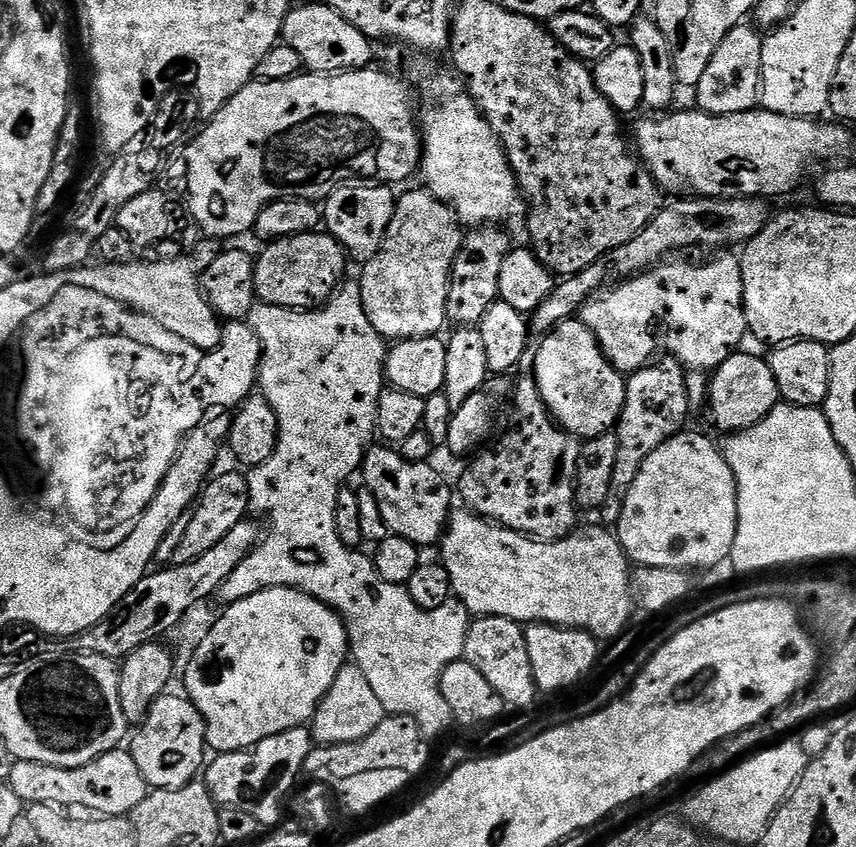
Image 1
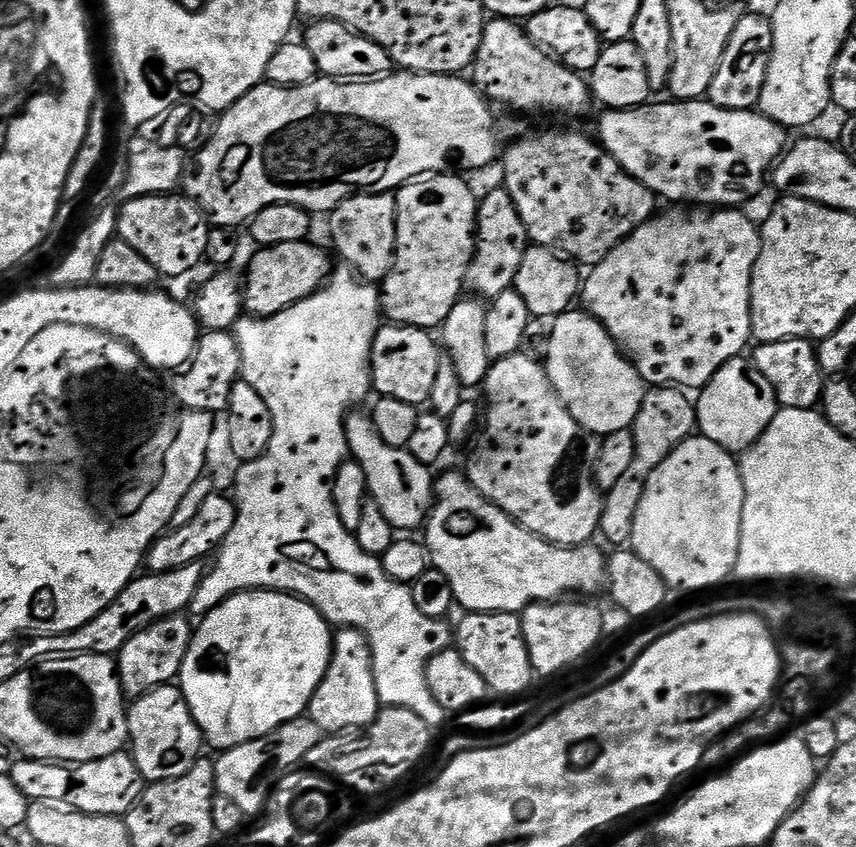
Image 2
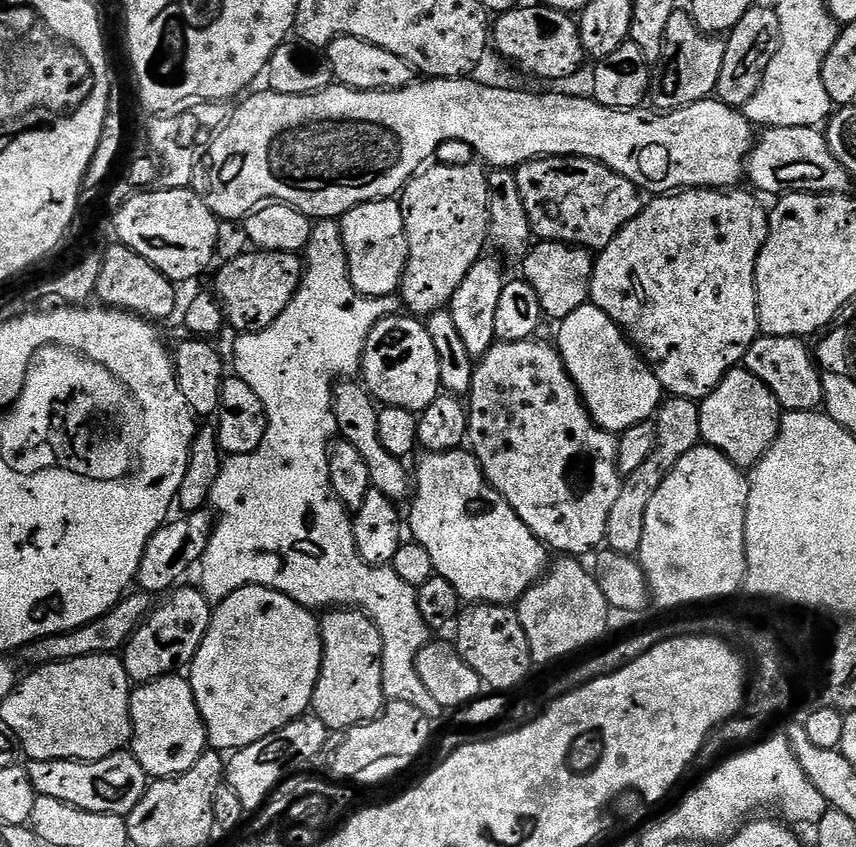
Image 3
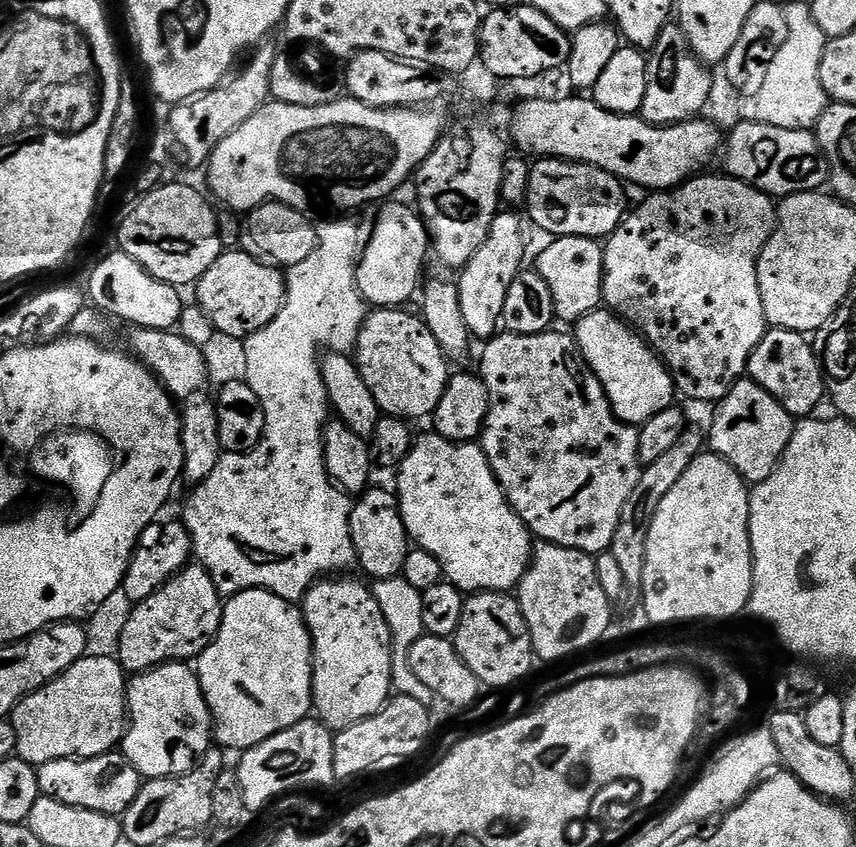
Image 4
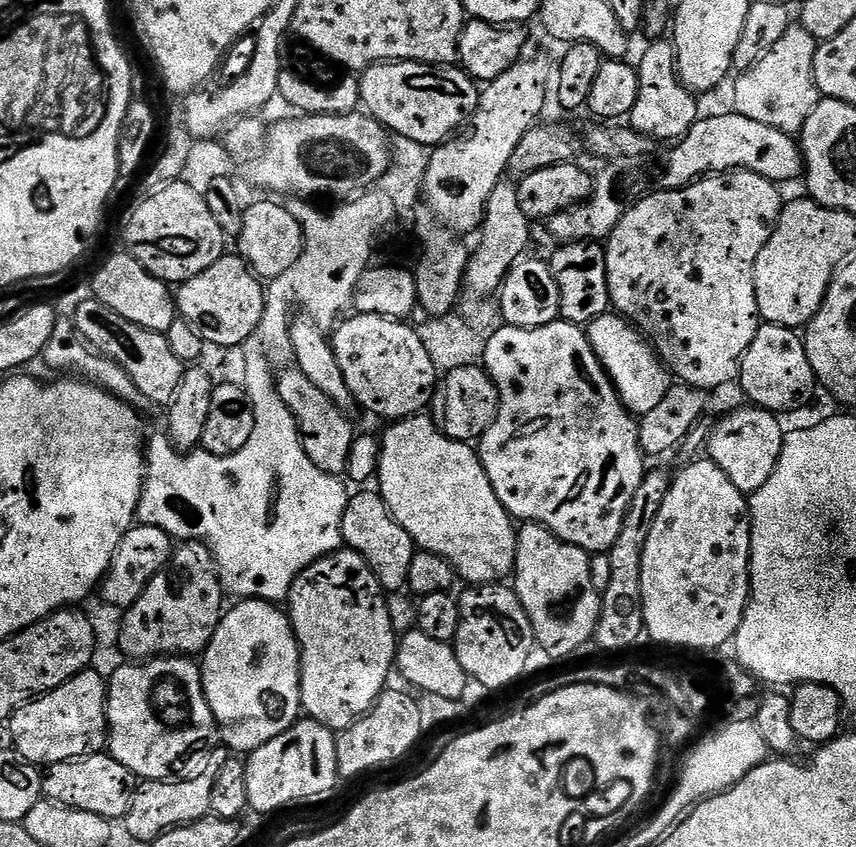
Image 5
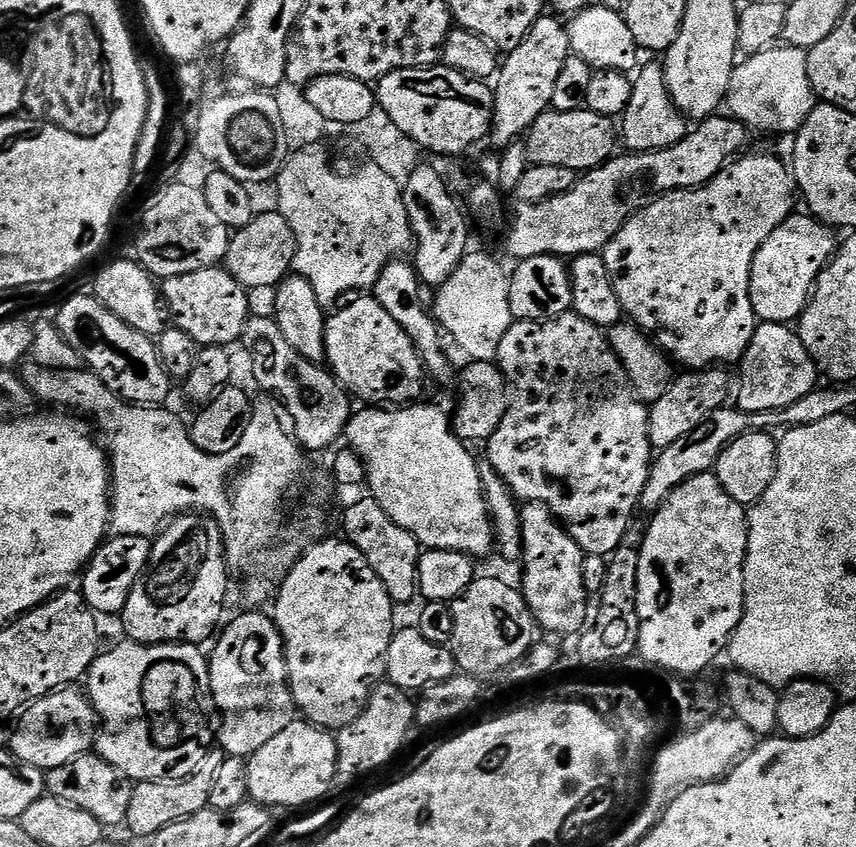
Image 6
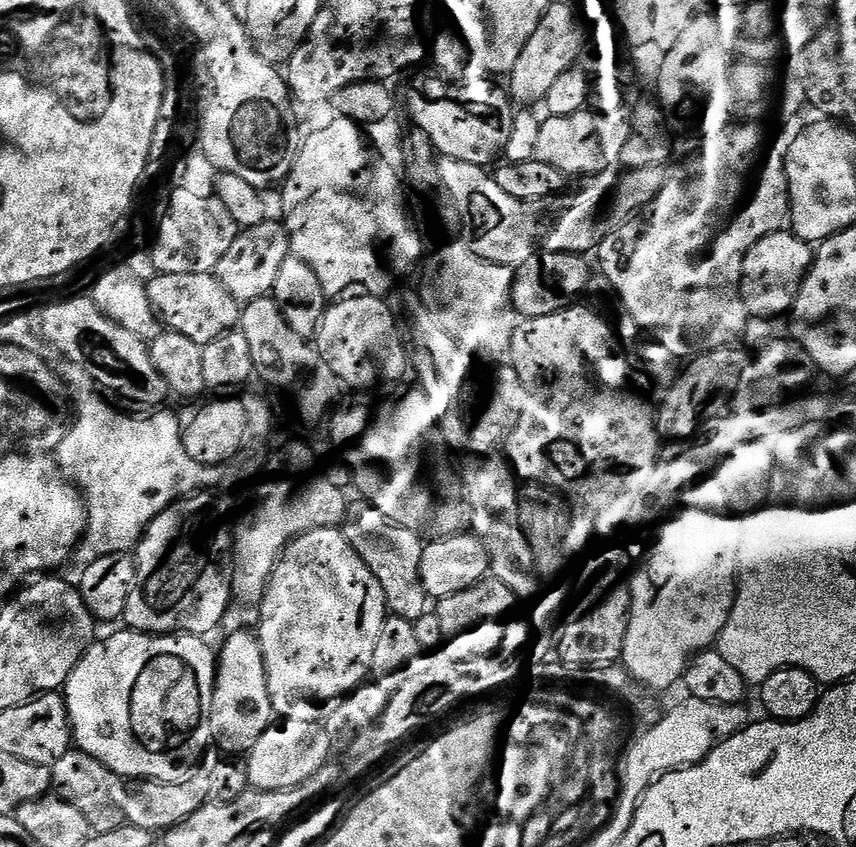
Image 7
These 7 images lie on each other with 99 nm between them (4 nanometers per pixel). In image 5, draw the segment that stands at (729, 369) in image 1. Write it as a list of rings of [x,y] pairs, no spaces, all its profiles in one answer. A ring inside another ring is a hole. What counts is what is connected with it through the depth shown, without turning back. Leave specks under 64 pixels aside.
[[[747,407],[734,409],[717,422],[708,440],[706,456],[720,467],[722,474],[726,474],[734,486],[738,486],[740,492],[751,494],[766,486],[770,474],[774,474],[774,466],[778,466],[782,454],[786,428],[776,421],[779,420],[777,413],[768,412],[765,408]]]

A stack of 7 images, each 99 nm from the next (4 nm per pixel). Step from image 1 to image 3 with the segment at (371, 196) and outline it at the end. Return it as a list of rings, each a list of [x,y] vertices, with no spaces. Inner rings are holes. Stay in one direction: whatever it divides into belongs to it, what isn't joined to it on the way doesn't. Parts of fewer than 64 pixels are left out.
[[[389,198],[386,200],[371,200],[365,204],[354,206],[346,215],[340,217],[338,227],[340,227],[340,240],[342,243],[344,243],[344,248],[342,247],[342,256],[343,259],[348,261],[348,277],[350,278],[350,282],[364,296],[393,295],[393,293],[399,289],[402,278],[404,277],[404,271],[408,265],[408,239],[406,238],[406,226],[404,225],[404,219],[402,218],[402,210],[400,209],[399,199]]]

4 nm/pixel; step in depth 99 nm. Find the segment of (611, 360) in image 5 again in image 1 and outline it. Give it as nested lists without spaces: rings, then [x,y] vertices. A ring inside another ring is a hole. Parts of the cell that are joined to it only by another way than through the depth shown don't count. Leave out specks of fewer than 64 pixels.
[[[578,318],[564,320],[541,340],[534,356],[532,377],[548,412],[574,438],[589,440],[607,435],[625,404],[625,375],[602,354],[593,332]]]

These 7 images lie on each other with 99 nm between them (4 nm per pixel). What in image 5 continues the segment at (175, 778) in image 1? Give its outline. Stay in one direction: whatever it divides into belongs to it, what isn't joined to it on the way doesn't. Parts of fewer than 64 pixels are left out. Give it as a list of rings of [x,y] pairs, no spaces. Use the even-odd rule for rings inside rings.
[[[161,656],[143,662],[124,662],[120,669],[113,674],[112,680],[107,681],[108,685],[108,739],[106,741],[107,751],[118,762],[122,762],[122,766],[126,766],[126,770],[130,770],[133,777],[145,780],[171,780],[179,778],[182,780],[192,780],[195,776],[200,776],[209,767],[208,759],[212,756],[212,747],[218,744],[218,729],[216,719],[208,705],[208,699],[204,693],[204,677],[202,668],[195,659],[187,656]]]

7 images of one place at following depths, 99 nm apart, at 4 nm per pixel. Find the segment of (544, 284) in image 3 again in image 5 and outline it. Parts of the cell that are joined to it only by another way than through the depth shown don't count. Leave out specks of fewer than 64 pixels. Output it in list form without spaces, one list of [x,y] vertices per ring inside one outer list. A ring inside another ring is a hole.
[[[573,240],[561,243],[557,248],[560,249],[550,256],[550,267],[554,282],[558,282],[560,319],[587,326],[610,308],[605,245],[591,240]]]

